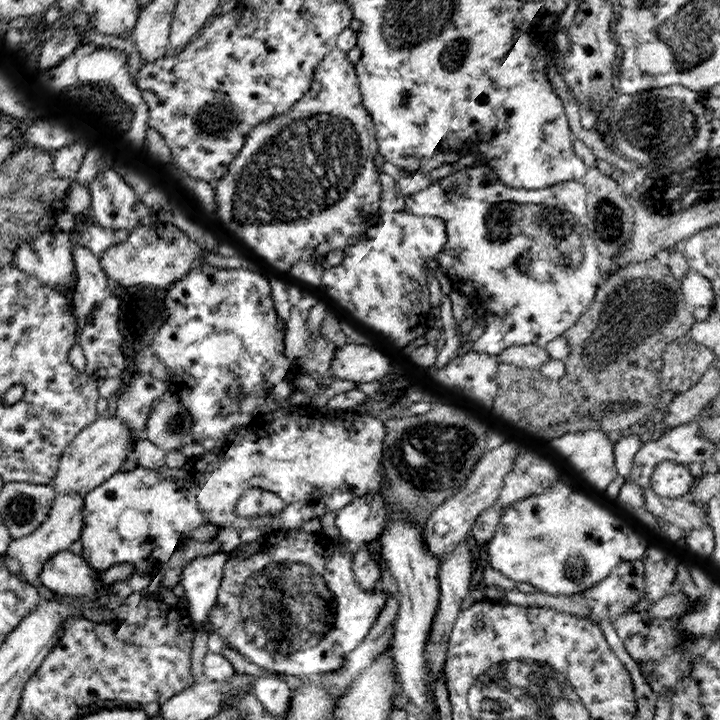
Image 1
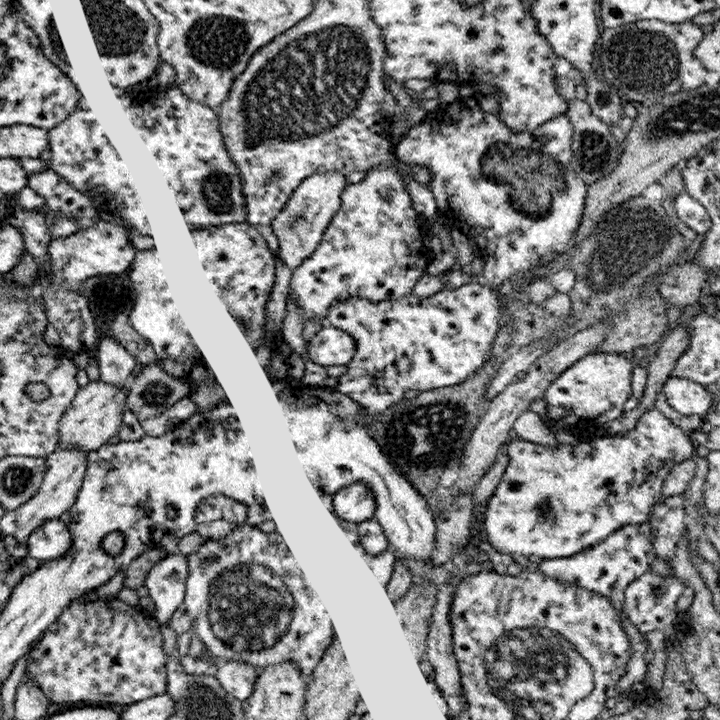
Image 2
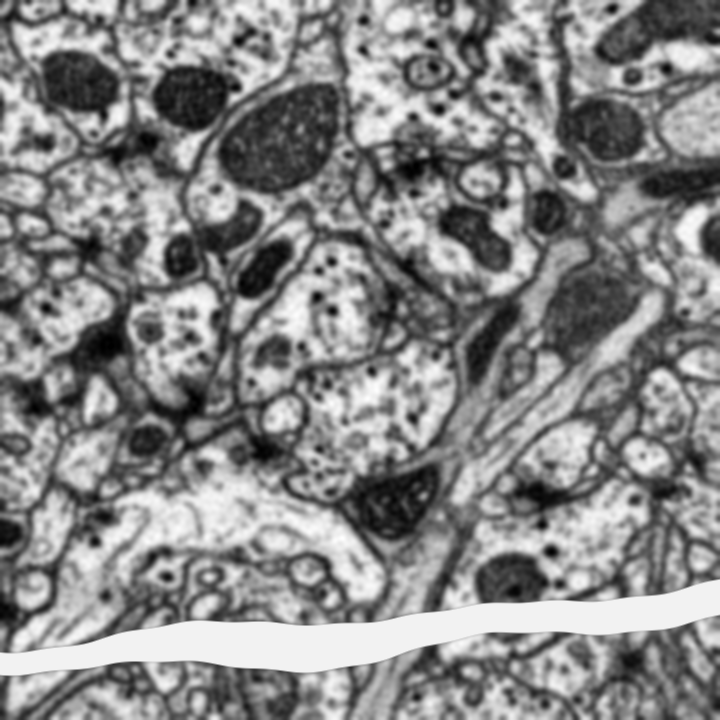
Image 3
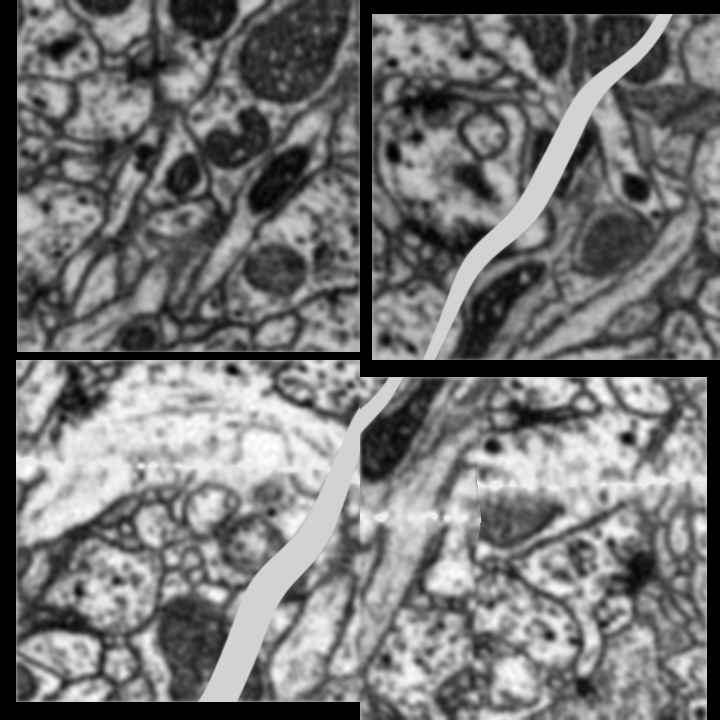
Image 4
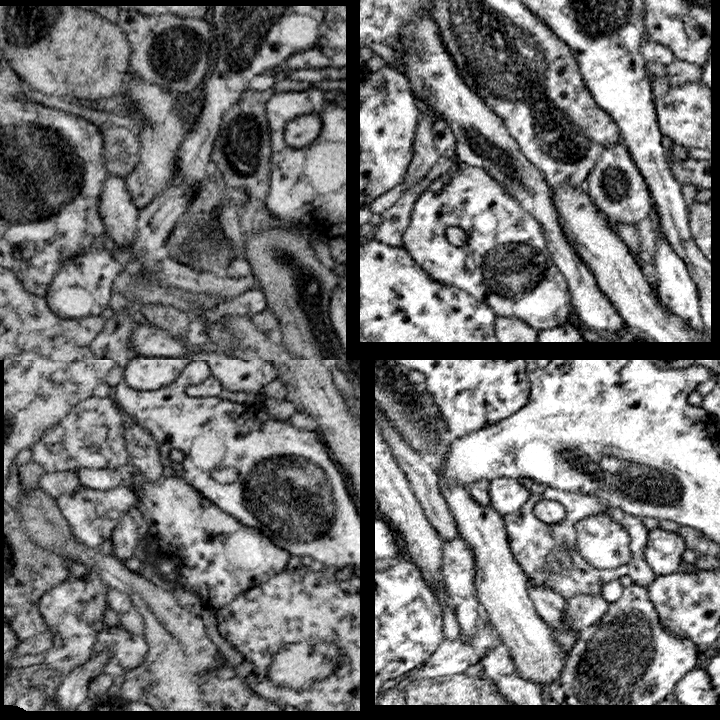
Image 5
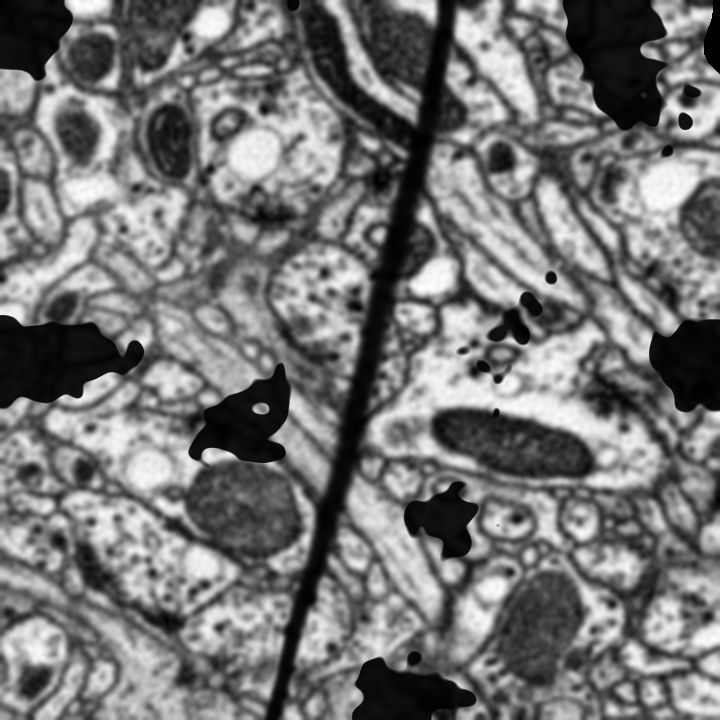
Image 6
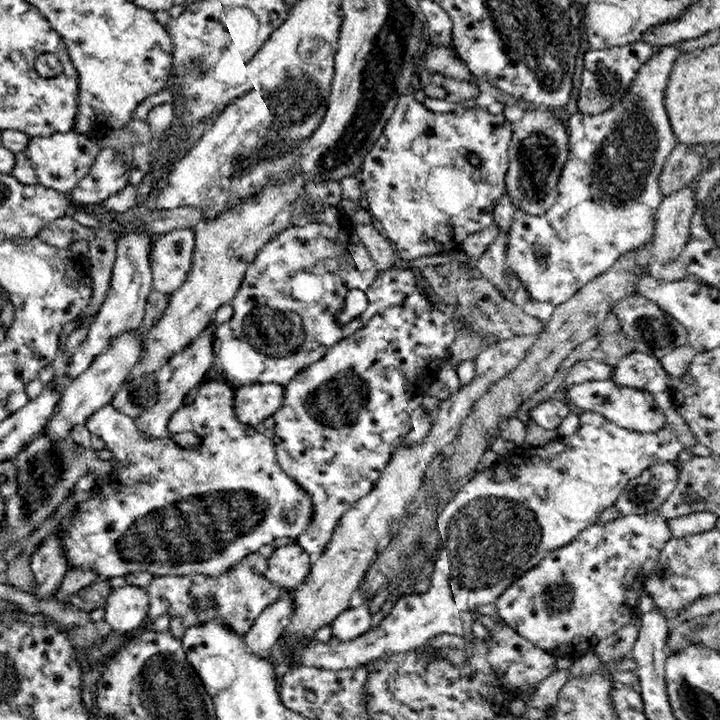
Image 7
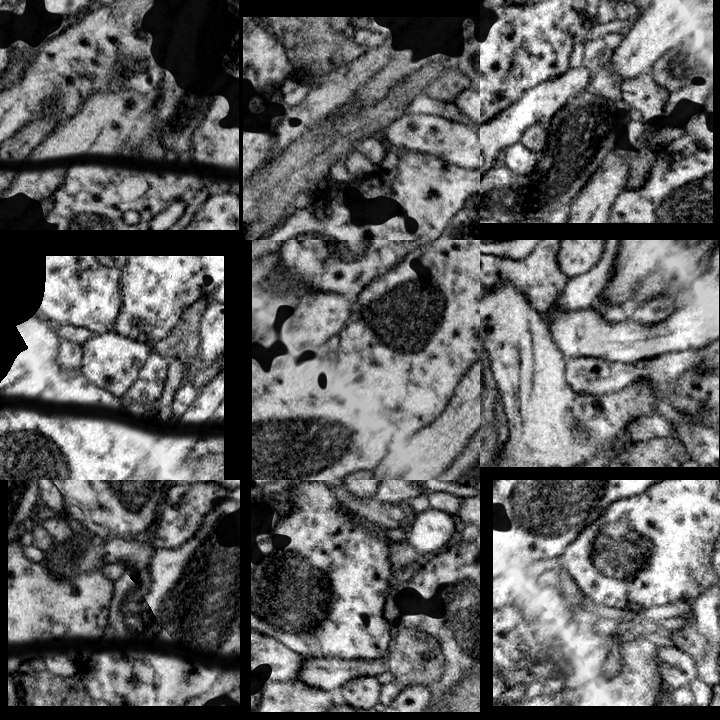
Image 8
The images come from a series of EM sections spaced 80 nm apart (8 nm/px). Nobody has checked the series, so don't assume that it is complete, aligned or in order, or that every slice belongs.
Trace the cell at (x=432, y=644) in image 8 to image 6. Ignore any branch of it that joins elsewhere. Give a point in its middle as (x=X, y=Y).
(x=605, y=674)

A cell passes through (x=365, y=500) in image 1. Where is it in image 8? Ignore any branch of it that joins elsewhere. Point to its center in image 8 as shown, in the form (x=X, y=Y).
(x=578, y=252)

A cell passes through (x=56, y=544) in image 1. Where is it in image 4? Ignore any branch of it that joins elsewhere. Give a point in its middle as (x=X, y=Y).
(x=34, y=396)

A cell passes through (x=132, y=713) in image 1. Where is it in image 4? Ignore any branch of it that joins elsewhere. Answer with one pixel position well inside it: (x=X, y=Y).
(x=73, y=655)

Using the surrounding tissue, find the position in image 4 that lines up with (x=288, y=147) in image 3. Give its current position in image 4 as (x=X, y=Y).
(x=296, y=58)

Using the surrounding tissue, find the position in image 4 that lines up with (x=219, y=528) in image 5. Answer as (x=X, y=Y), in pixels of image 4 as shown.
(x=585, y=542)

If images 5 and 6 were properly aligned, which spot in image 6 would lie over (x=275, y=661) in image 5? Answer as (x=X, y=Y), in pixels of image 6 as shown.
(x=242, y=670)

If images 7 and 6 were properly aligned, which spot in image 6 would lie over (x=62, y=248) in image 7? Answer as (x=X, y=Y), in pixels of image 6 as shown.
(x=627, y=159)

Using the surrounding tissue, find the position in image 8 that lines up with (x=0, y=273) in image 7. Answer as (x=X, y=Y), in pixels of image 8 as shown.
(x=61, y=434)

